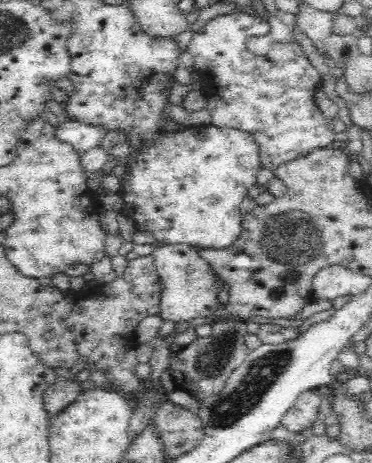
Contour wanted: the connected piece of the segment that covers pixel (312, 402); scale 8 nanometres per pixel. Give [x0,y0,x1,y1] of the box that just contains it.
[280,390,320,435]

